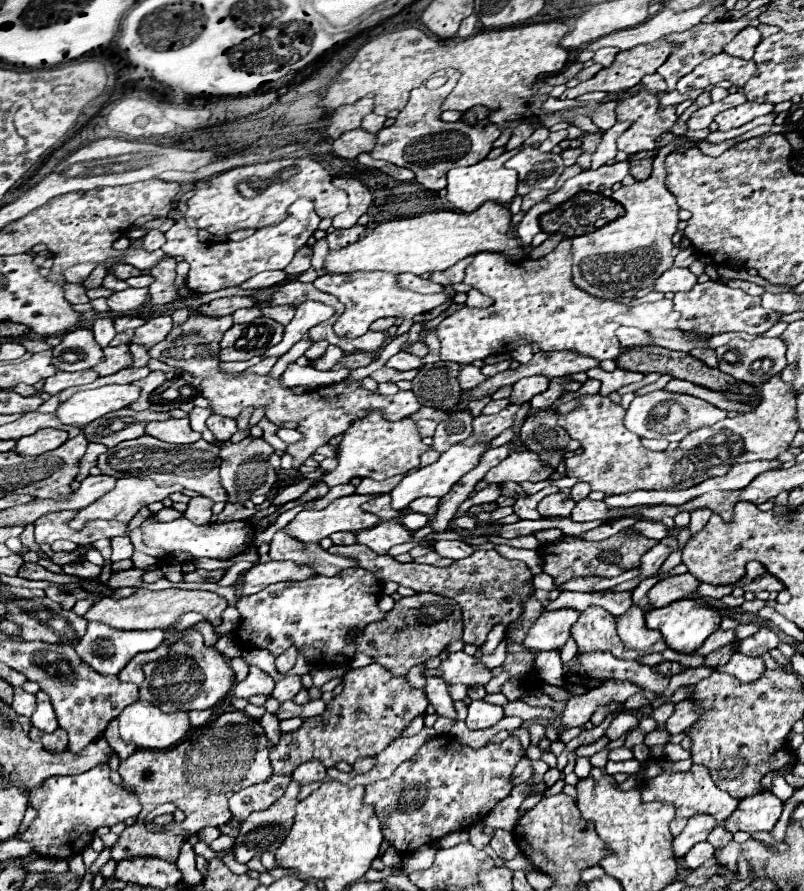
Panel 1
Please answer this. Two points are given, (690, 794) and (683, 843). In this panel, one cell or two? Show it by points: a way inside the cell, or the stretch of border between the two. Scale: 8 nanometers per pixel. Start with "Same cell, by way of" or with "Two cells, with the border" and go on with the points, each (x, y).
Two cells, with the border (673, 837), (678, 837), (684, 831), (688, 820), (697, 813), (710, 813), (721, 823)

